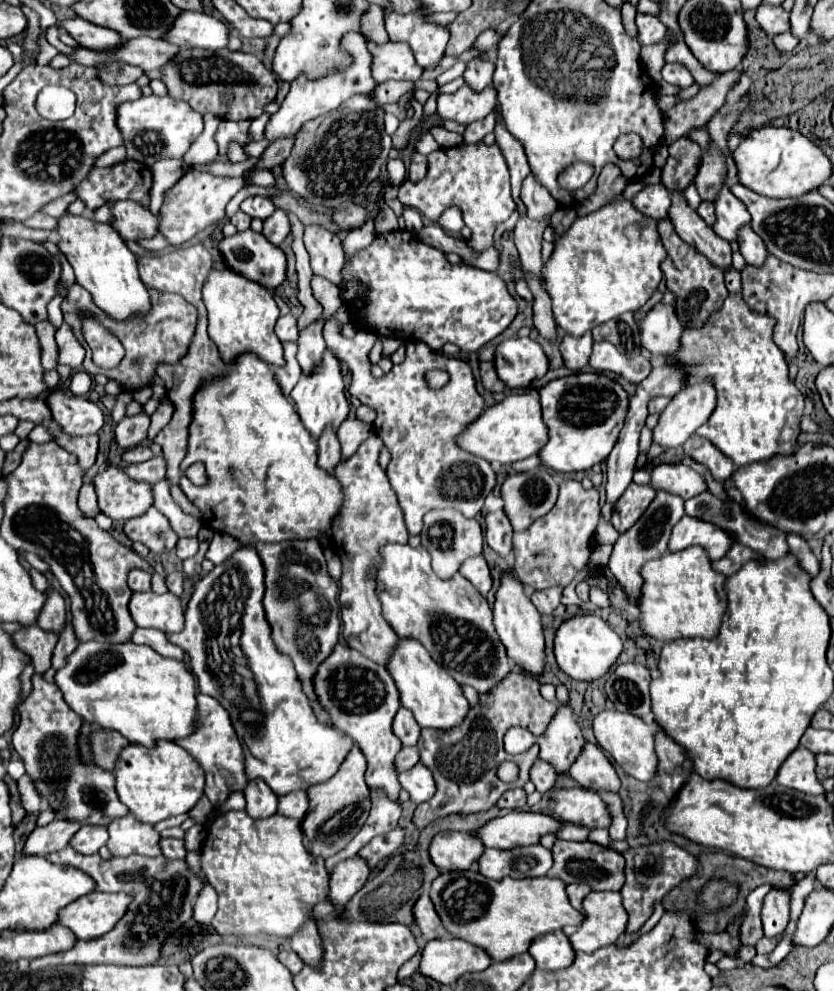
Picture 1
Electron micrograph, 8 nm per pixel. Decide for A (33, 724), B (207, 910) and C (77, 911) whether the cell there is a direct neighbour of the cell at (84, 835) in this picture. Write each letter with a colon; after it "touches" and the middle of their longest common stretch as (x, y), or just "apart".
A: touches (93, 824)
B: apart
C: apart

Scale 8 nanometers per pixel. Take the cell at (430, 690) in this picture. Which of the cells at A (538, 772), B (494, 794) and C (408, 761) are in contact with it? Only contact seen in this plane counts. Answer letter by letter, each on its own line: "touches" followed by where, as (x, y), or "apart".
A: apart
B: touches (450, 727)
C: apart

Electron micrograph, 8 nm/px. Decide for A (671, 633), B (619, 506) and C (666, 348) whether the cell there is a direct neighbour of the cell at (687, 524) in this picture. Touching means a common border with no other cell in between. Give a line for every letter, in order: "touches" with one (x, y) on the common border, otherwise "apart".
A: touches (693, 545)
B: apart
C: apart

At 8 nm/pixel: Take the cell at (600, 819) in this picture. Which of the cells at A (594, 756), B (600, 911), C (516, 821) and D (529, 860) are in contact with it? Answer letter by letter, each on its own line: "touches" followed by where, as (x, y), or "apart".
A: touches (587, 787)
B: apart
C: touches (556, 817)
D: apart

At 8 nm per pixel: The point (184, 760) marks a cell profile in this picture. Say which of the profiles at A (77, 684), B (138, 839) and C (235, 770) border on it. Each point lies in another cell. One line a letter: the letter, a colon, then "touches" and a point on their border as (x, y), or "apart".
A: touches (152, 745)
B: touches (139, 820)
C: touches (195, 761)

